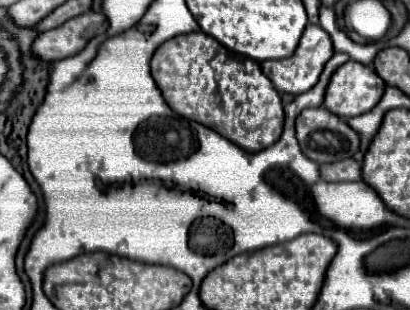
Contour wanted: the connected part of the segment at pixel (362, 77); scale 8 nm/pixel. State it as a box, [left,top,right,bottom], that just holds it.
[323,61,385,119]

